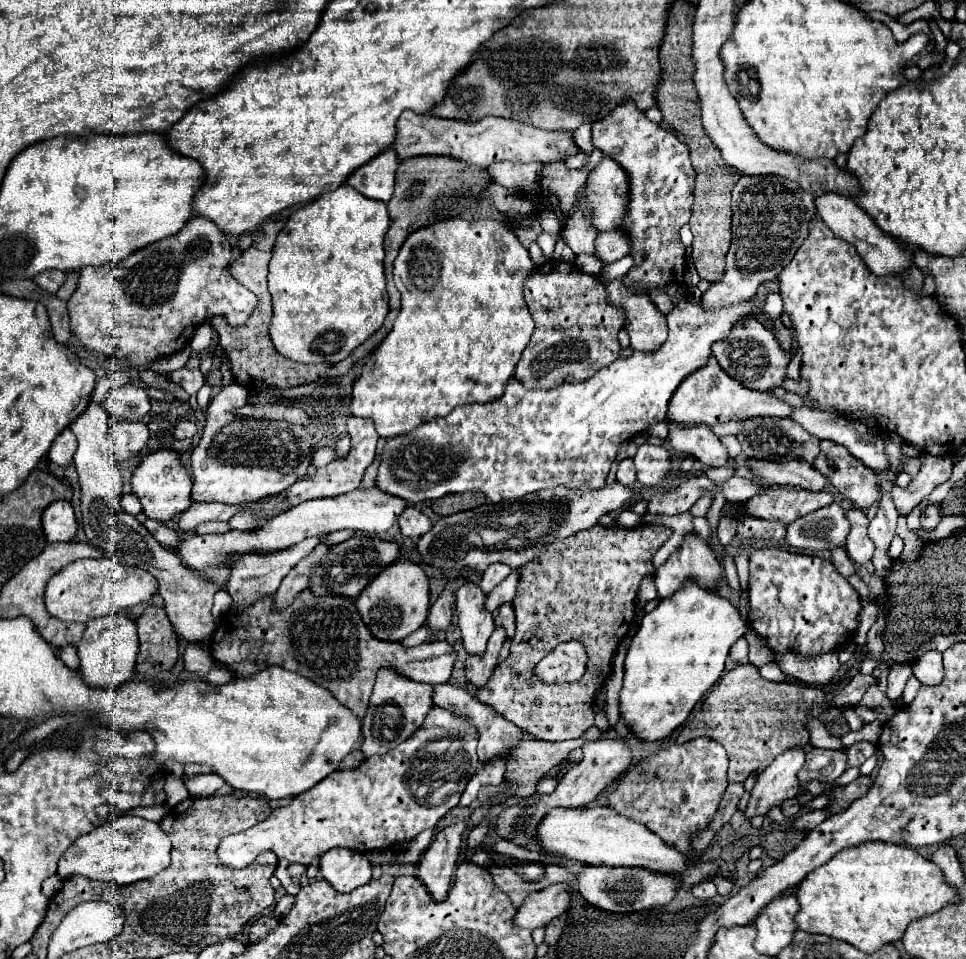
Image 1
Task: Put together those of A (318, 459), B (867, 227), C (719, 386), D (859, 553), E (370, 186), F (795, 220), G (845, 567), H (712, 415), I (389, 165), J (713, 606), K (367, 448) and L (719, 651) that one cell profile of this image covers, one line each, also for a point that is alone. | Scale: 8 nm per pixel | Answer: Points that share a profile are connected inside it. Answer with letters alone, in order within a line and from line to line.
A
B
C H
D
E I
F
G
J L
K

